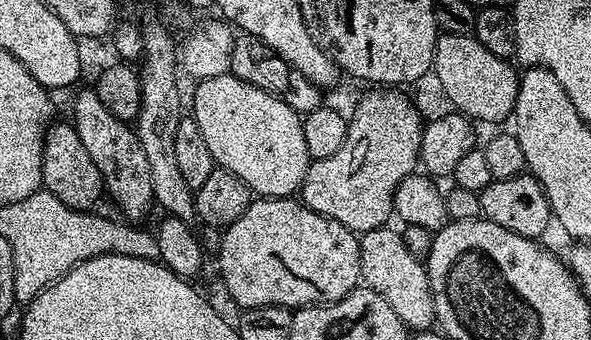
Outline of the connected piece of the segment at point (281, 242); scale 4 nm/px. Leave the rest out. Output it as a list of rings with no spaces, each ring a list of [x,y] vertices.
[[[257,198],[250,203],[249,208],[234,222],[230,228],[224,229],[222,248],[219,255],[221,261],[221,280],[229,291],[229,296],[238,304],[238,309],[258,308],[259,306],[283,306],[290,310],[320,306],[322,304],[334,304],[339,298],[343,298],[354,288],[358,287],[361,280],[361,263],[359,262],[359,250],[361,245],[358,237],[347,226],[341,225],[315,210],[311,210],[297,198]]]

